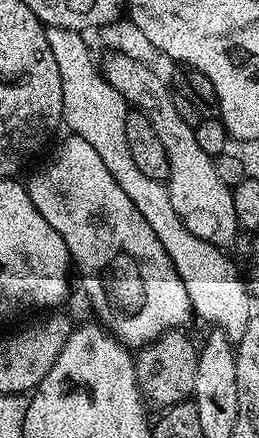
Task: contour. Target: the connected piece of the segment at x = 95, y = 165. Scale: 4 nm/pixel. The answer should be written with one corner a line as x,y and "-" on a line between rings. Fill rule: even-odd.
73,133
67,134
67,136
67,139
51,153
50,160
31,177
30,183
28,182
30,200
32,205
36,205
40,217
44,217
44,221
48,221
48,225
52,225
52,229
56,229
56,233
60,233
60,237
64,237
64,245
68,245
73,266
76,268
77,274
78,271
82,274
82,283
86,286
86,295
90,298
92,306
99,307
99,316
97,315
97,318
102,326
111,335
116,336
125,347
131,349
147,347
148,344
159,339
165,331
185,328
187,326
185,323
192,319
188,289
184,287
184,281
180,277
180,273
176,273
176,269
172,265
164,245
160,245
160,237
156,237
156,233
152,233
148,221
144,221
140,209
136,209
136,205
132,205
128,193
124,193
124,189
120,189
120,185
116,185
116,177
112,177
112,173
108,173
108,168
104,165
104,161
100,161
100,156
97,155
96,149
92,149
92,145
88,145
88,141
84,141
84,137

